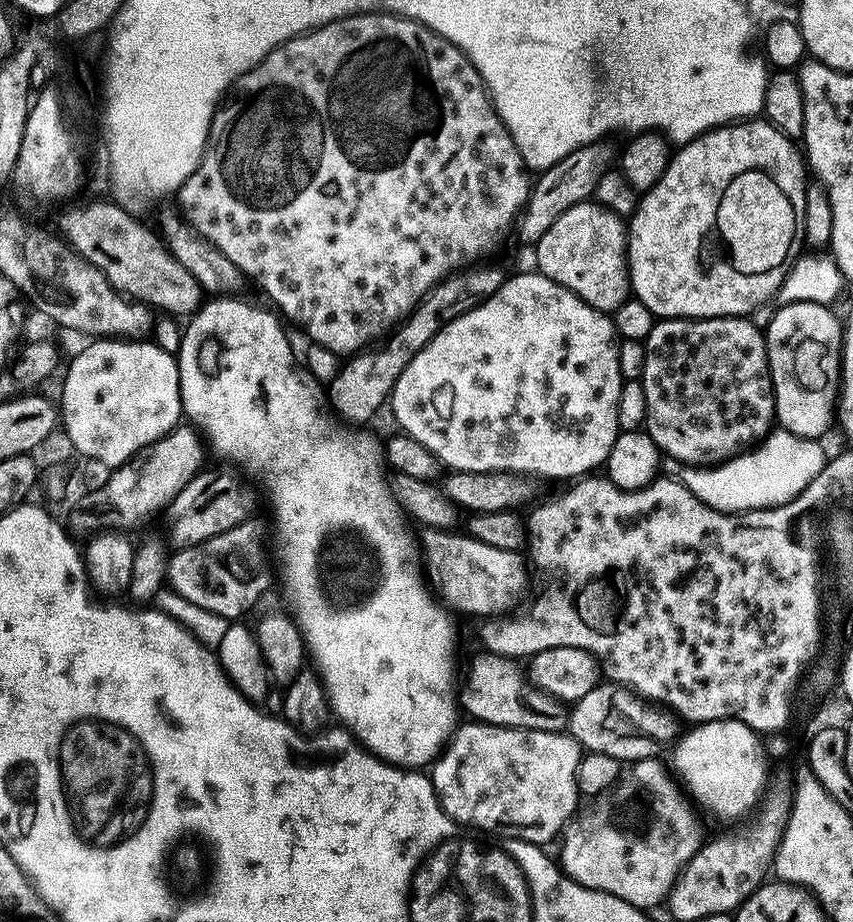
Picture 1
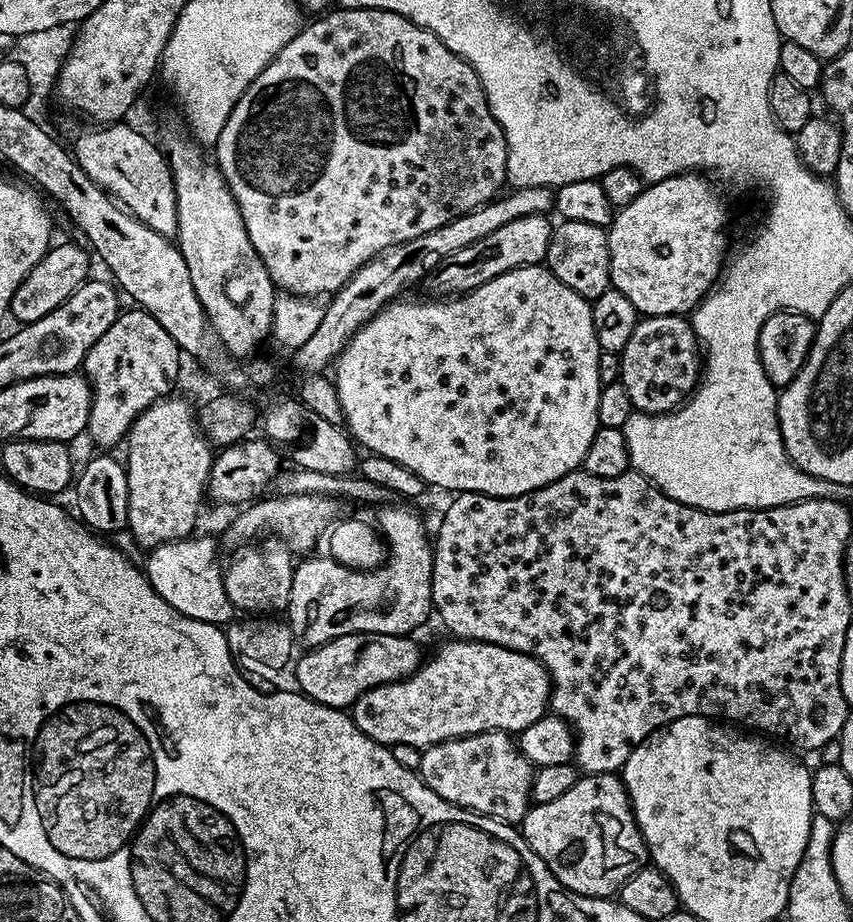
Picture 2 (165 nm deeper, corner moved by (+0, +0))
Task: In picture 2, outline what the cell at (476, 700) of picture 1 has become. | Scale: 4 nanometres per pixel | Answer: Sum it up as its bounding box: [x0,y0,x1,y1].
[295,632,424,710]

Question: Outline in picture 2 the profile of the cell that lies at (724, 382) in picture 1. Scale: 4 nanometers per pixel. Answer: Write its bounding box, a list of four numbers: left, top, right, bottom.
[618,316,702,416]

